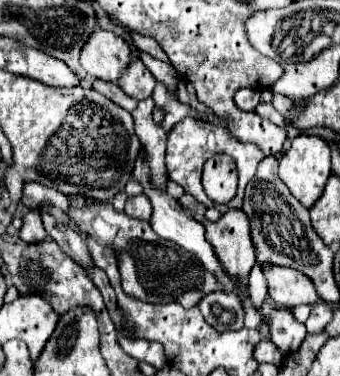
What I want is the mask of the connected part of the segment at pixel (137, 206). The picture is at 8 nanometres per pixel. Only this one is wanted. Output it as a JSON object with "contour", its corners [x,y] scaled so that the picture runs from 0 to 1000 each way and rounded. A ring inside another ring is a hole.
{"contour":[[[412,516],[412,521],[376,527],[365,564],[371,564],[376,574],[388,574],[388,580],[406,580],[406,585],[441,585],[441,574],[447,574],[447,548],[441,548],[441,532],[435,532],[424,516]]]}

